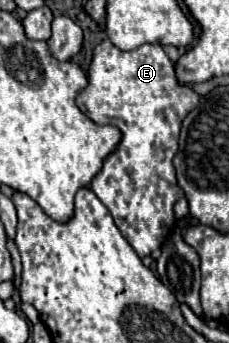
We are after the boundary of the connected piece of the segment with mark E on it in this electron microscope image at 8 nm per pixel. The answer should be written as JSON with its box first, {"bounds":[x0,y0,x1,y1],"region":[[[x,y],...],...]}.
{"bounds":[76,39,200,257],"region":[[[110,39],[94,47],[92,63],[88,69],[88,85],[76,97],[76,105],[98,125],[114,125],[120,129],[122,139],[118,147],[104,159],[102,169],[90,183],[90,189],[108,207],[114,217],[116,227],[134,247],[140,257],[156,251],[174,227],[174,203],[184,197],[176,183],[176,171],[172,157],[178,151],[178,133],[184,117],[198,105],[200,97],[192,87],[180,87],[174,73],[174,63],[164,53],[162,45],[142,45],[134,51],[120,51],[110,43]]]}

